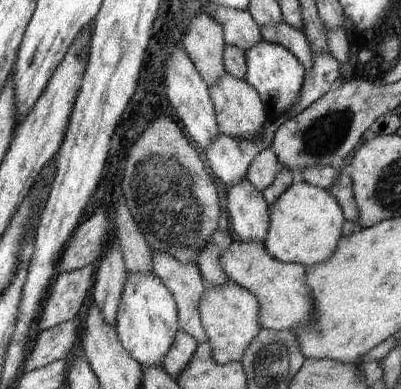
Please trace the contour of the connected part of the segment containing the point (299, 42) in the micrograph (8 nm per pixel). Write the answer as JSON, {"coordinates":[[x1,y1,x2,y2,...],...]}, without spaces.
{"coordinates":[[281,21,269,26,260,26,260,33,264,41,284,46,290,50,304,66,305,73,312,69,313,57,310,44,301,30]]}

